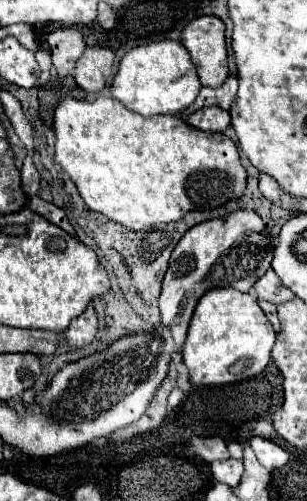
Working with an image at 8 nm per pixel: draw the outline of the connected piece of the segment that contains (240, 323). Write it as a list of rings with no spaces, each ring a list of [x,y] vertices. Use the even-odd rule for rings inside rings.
[[[236,288],[208,290],[196,304],[188,338],[182,348],[182,360],[198,386],[222,386],[260,374],[270,362],[276,332],[266,320],[258,300]]]

